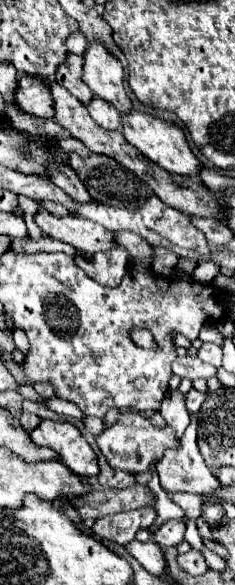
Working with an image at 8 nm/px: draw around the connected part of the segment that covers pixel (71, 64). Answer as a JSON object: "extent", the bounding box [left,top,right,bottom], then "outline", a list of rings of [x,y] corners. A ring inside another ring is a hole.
{"extent":[55,54,93,104],"outline":[[[69,54],[65,58],[65,62],[61,64],[61,68],[55,74],[55,82],[59,82],[61,86],[65,86],[77,100],[81,100],[83,104],[89,104],[93,94],[91,90],[85,86],[85,82],[81,80],[83,74],[83,58]]]}

